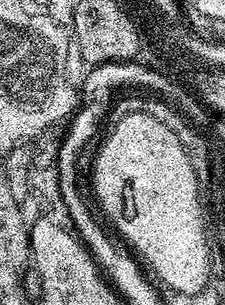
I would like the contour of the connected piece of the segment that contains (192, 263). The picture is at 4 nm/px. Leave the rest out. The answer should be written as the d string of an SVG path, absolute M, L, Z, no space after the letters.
M131 113L125 117L119 118L115 122L117 125L113 127L112 134L105 139L104 142L99 142L100 150L96 153L96 166L92 169L92 185L96 188L96 197L100 200L99 212L112 220L111 228L121 233L134 248L140 252L140 257L146 263L149 270L154 267L159 267L160 278L165 277L167 281L176 281L176 289L192 289L192 283L198 281L200 285L200 273L207 273L208 269L198 267L202 263L200 259L200 208L197 201L194 199L194 182L192 182L192 169L187 169L186 162L184 162L184 152L180 147L180 143L174 139L175 132L170 127L166 127L162 123L158 123L158 119L150 119L150 115L142 115L141 113Z

